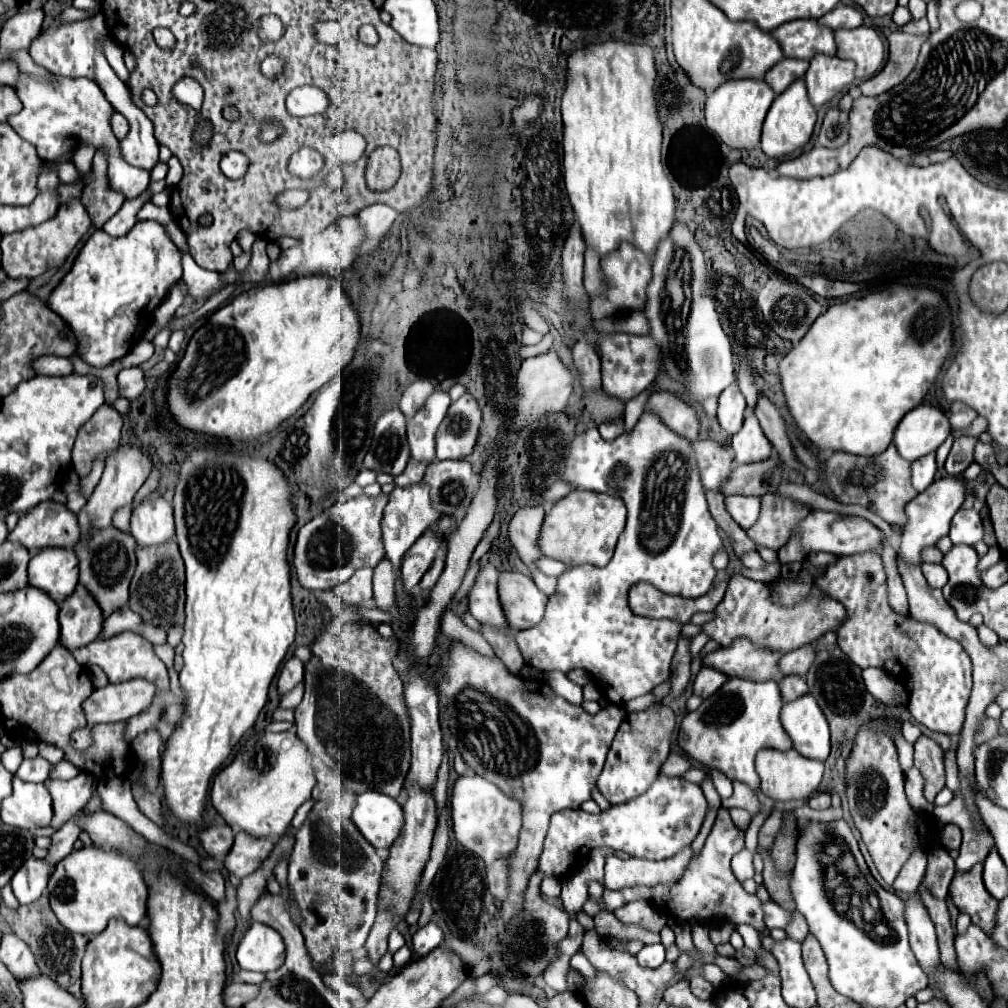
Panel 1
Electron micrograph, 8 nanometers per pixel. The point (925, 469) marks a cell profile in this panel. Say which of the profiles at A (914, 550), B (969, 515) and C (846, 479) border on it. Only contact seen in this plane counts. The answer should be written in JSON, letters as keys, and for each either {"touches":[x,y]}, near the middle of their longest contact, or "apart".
{"A":{"touches":[928,485]},"B":"apart","C":{"touches":[911,478]}}

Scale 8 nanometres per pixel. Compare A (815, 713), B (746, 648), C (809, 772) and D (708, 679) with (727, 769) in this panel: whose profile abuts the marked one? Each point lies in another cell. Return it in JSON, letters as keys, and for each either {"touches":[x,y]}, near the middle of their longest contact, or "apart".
{"A":{"touches":[782,726]},"B":{"touches":[754,680]},"C":{"touches":[755,760]},"D":{"touches":[717,690]}}

